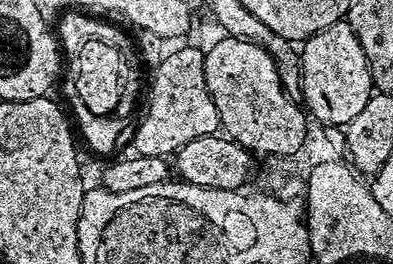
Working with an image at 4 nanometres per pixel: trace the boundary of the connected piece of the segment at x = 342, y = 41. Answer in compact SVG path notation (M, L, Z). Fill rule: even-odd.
M347 20L336 21L303 42L300 55L300 97L305 110L324 127L346 127L374 92L370 67L358 35Z

